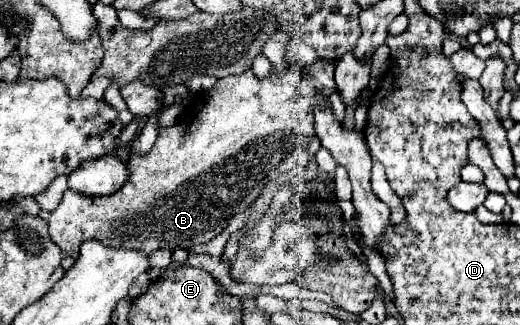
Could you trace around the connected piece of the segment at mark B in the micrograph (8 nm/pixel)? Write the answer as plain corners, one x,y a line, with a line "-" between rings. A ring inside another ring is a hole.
320,59
306,71
288,69
274,81
270,77
256,79
250,69
242,75
218,79
210,91
196,99
194,117
182,117
176,125
158,129
158,141
148,153
130,153
130,177
122,189
106,197
86,197
68,189
56,211
48,217
50,237
62,249
62,255
70,255
74,259
78,257
80,243
86,239
98,239
110,247
122,245
140,249
144,253
152,253
160,247
174,251
176,247
192,249
208,243
236,213
260,195
268,181
298,165
306,165
306,147
314,135
314,95
322,91
328,97
336,89
334,63
336,61

